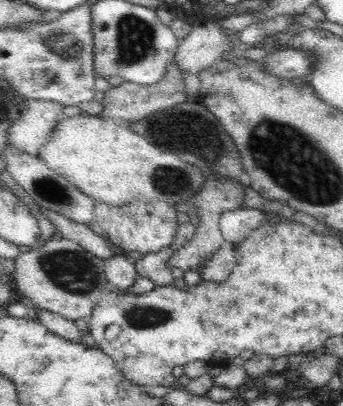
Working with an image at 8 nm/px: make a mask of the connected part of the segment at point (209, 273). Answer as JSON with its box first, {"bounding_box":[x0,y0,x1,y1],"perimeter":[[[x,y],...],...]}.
{"bounding_box":[197,241,235,282],"perimeter":[[[223,241],[216,252],[201,261],[197,267],[201,279],[223,282],[230,275],[235,264],[233,246],[233,244]]]}

